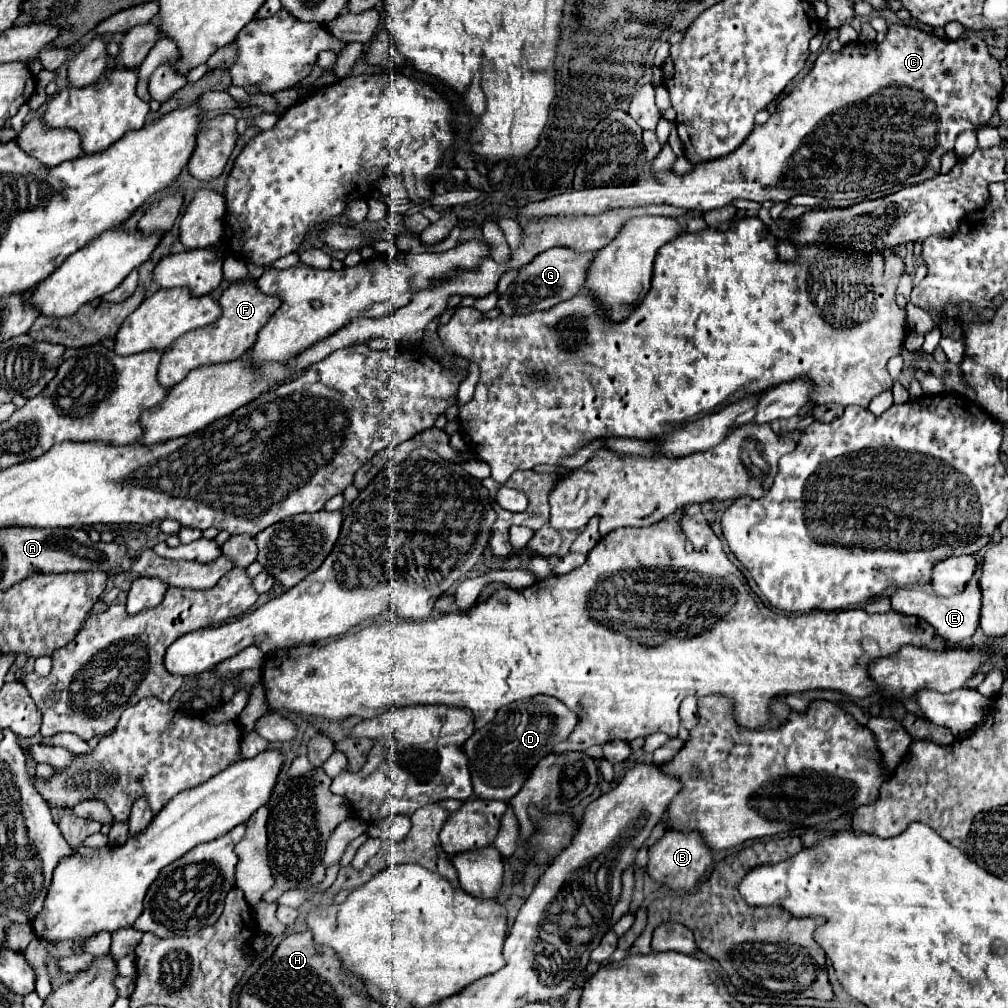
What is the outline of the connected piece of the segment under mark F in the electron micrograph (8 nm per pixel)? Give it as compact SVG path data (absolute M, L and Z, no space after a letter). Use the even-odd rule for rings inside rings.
M254 282L230 284L230 288L224 290L218 302L222 306L222 314L212 326L204 326L202 330L192 330L184 334L184 338L178 338L168 350L164 350L158 366L158 382L164 388L176 386L194 368L238 360L242 354L246 354L252 348L258 330L272 318L276 308L280 308L280 300L276 296L260 294Z

